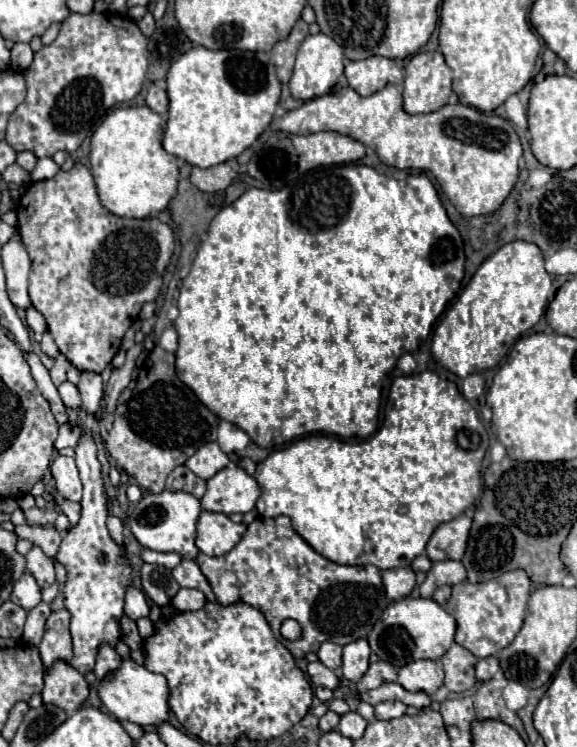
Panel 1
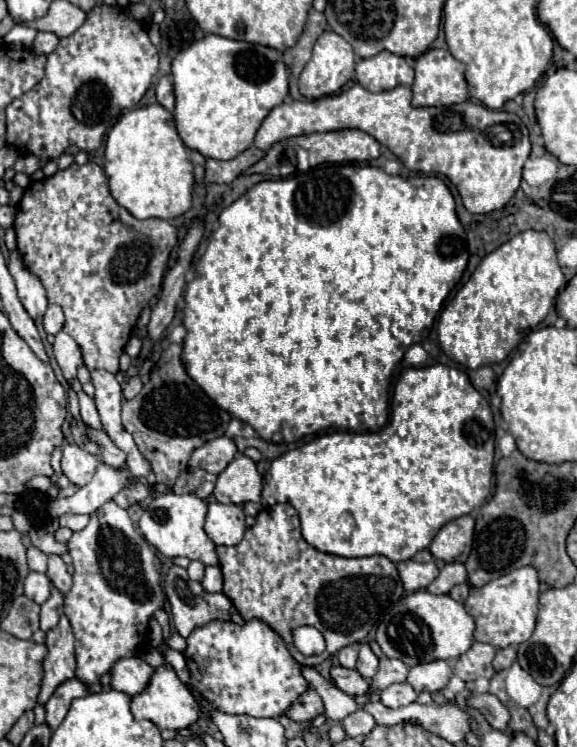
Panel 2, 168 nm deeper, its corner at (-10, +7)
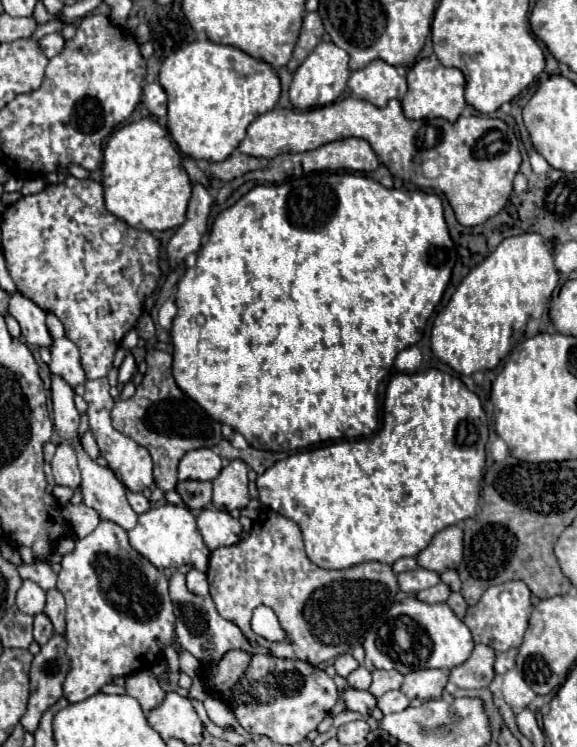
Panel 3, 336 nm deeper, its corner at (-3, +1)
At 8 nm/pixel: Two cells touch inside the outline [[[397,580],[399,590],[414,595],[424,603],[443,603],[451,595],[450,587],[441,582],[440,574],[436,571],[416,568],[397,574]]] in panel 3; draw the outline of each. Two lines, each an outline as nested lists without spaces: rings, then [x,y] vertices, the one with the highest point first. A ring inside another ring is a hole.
[[[421,568],[397,574],[397,580],[399,590],[404,591],[404,593],[408,595],[418,594],[418,592],[423,589],[428,589],[441,583],[439,573]]]
[[[441,582],[434,585],[434,587],[419,591],[414,596],[420,599],[420,601],[424,601],[424,603],[435,604],[445,602],[449,595],[451,595],[450,587],[446,583]]]

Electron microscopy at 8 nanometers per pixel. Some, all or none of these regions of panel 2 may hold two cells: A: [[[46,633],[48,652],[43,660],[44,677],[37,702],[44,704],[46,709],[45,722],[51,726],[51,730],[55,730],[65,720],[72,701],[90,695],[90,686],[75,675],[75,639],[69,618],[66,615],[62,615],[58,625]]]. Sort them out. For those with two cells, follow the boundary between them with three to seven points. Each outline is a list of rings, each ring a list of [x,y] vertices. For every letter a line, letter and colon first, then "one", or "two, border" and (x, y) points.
A: two, border (75, 676), (63, 680), (44, 704)

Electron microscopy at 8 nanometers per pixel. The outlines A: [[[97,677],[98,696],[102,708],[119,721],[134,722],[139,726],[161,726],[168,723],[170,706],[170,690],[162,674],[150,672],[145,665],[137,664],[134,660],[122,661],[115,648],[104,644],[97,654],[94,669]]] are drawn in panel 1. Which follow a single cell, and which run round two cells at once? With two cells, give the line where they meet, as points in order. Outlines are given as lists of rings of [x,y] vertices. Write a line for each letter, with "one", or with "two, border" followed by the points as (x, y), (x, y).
A: two, border (122, 661), (117, 669), (97, 684)

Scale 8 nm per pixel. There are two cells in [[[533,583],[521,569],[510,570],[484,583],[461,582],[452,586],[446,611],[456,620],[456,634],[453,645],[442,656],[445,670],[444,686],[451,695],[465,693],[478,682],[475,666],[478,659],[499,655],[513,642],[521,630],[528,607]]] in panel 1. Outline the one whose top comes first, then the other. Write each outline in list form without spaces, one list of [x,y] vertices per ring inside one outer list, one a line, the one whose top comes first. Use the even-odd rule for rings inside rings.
[[[521,569],[510,570],[484,583],[461,582],[452,586],[446,611],[456,620],[454,643],[467,648],[478,659],[499,655],[521,630],[533,583]]]
[[[453,643],[447,653],[442,656],[441,664],[445,670],[444,686],[450,690],[451,695],[465,693],[478,682],[475,666],[478,658],[471,654],[467,648]]]

